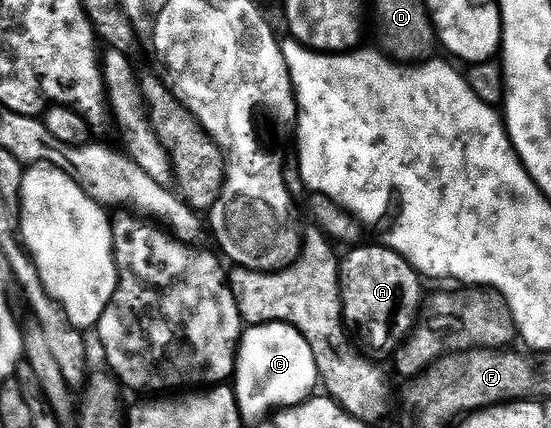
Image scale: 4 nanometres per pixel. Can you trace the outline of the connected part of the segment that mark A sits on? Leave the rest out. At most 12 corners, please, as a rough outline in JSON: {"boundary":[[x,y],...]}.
{"boundary":[[378,242],[340,260],[342,319],[371,357],[413,329],[423,281]]}

